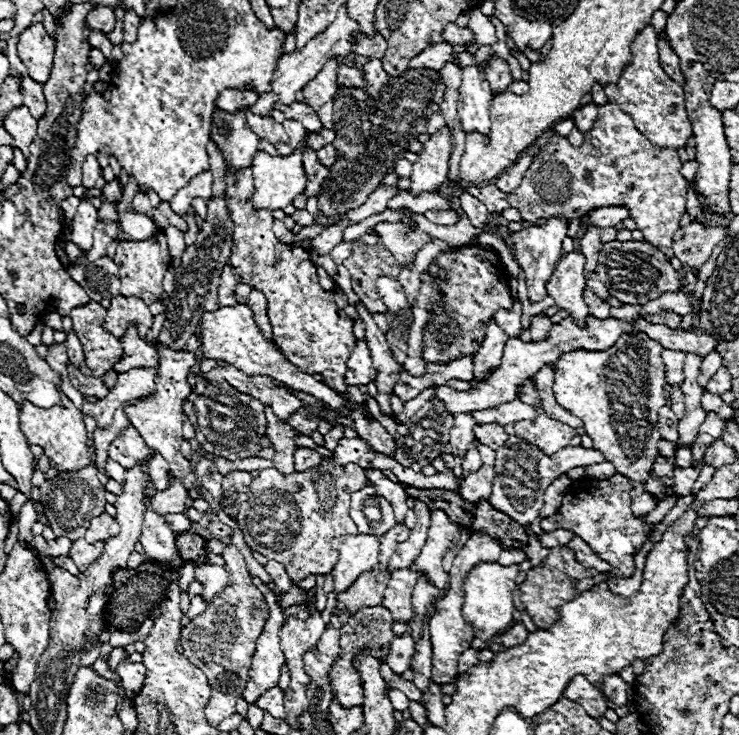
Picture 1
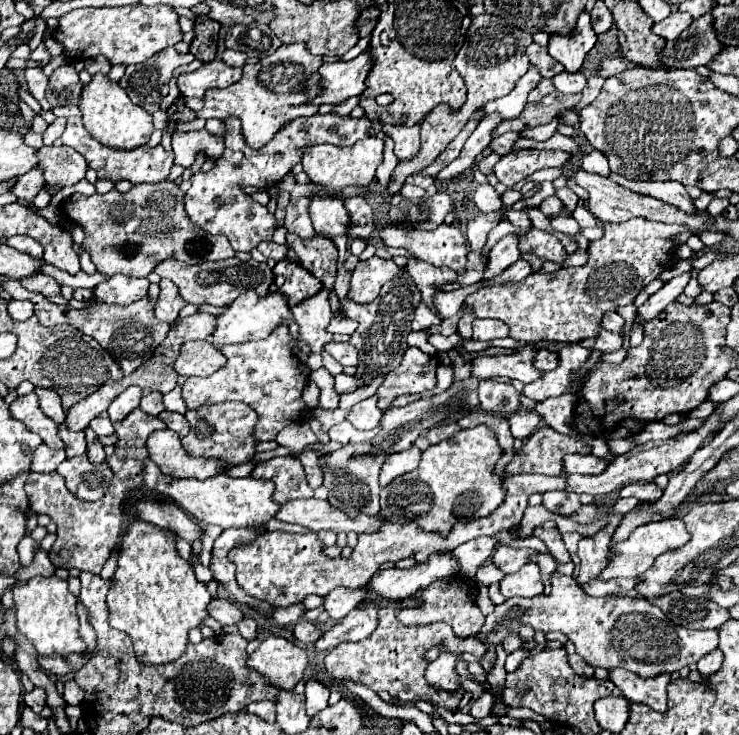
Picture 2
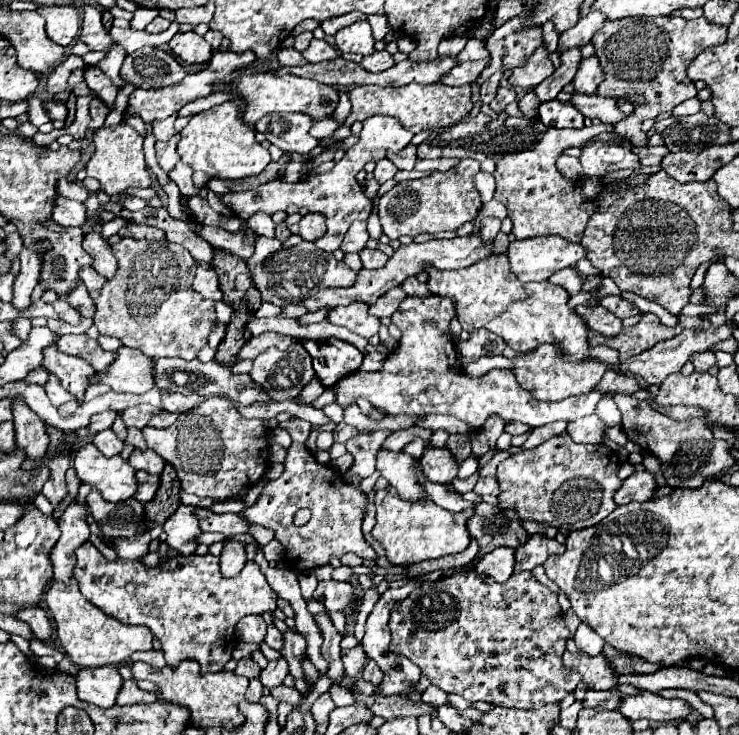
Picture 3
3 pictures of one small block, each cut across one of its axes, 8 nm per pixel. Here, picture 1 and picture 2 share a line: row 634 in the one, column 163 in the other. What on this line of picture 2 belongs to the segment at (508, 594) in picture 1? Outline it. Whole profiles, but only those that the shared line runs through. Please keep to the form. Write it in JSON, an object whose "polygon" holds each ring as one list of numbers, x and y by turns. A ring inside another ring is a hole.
{"polygon":[[146,458,144,460,144,484,152,494,172,498,196,522,216,524,220,528,266,526,280,510,280,504,274,502,274,498,272,498,272,494,274,494,272,480,256,480,252,476,232,478,232,476,222,474,222,476,214,476,214,478,206,478,206,480,196,480,196,478,178,480,178,478,158,472,156,464,150,458]]}

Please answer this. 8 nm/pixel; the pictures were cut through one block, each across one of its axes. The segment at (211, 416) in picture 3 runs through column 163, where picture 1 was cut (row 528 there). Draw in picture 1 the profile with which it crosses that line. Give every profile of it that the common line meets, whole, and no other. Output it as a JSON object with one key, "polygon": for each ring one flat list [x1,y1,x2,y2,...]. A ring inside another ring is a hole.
{"polygon":[[432,512,432,522,428,530,428,540,420,552,420,556,412,562,412,570,422,570,438,588,448,586,448,574,442,568,442,558,448,546,452,546,460,538,458,526,450,522,446,512]]}

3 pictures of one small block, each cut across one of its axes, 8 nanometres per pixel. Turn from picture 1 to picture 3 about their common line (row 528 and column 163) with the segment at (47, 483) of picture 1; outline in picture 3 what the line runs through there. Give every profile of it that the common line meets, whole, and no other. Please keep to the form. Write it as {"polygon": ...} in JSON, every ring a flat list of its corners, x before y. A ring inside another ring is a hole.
{"polygon":[[144,46,130,54,122,64,122,78,126,82,136,84,138,88,164,88,182,80,184,68,172,54,156,50,152,46]]}

